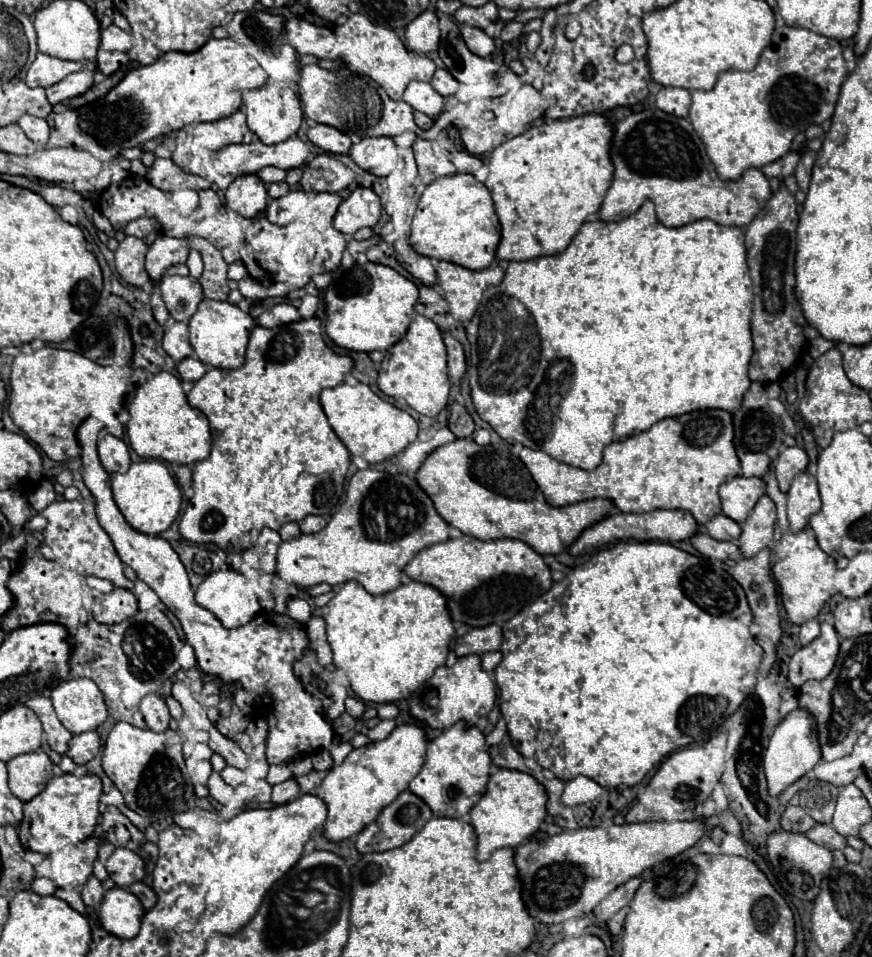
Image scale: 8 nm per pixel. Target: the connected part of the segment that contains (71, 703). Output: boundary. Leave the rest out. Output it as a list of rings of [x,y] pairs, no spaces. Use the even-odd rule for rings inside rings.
[[[72,678],[58,684],[52,694],[58,720],[72,734],[96,730],[108,716],[102,692],[90,678]]]

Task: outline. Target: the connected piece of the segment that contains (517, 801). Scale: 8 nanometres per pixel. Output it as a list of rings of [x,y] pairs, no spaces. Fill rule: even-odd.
[[[494,768],[488,780],[488,788],[470,810],[470,822],[474,824],[478,836],[476,860],[484,862],[492,856],[494,850],[500,848],[516,848],[522,840],[534,834],[546,816],[544,806],[546,806],[544,788],[530,774],[520,770]]]

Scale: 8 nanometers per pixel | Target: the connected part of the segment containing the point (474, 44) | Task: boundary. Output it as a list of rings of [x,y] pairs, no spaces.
[[[462,26],[462,36],[464,36],[468,48],[478,56],[488,57],[496,50],[494,39],[490,38],[482,28]]]

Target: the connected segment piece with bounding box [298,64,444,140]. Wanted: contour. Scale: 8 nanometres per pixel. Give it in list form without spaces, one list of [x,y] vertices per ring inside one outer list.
[[[316,64],[304,66],[302,68],[302,78],[300,78],[300,102],[304,108],[304,114],[314,120],[322,122],[334,128],[340,128],[340,132],[348,134],[352,140],[360,140],[366,136],[398,136],[402,132],[416,132],[428,140],[436,140],[442,134],[440,120],[430,130],[420,130],[414,124],[412,108],[404,100],[392,100],[380,84],[376,84],[372,78],[354,74],[350,70],[342,72],[332,72],[324,70]]]

